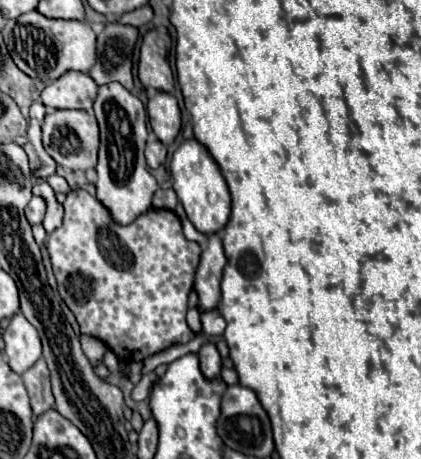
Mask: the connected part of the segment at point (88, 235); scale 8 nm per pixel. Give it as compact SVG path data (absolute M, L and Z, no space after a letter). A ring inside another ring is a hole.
M71 190L63 202L63 226L47 236L47 250L51 268L57 278L57 292L67 308L75 314L81 334L101 340L115 352L119 360L143 362L155 352L175 344L187 344L195 334L185 322L187 296L193 288L195 268L199 264L201 246L187 242L181 222L173 210L149 208L137 216L129 226L115 224L111 212L99 204L87 190Z

